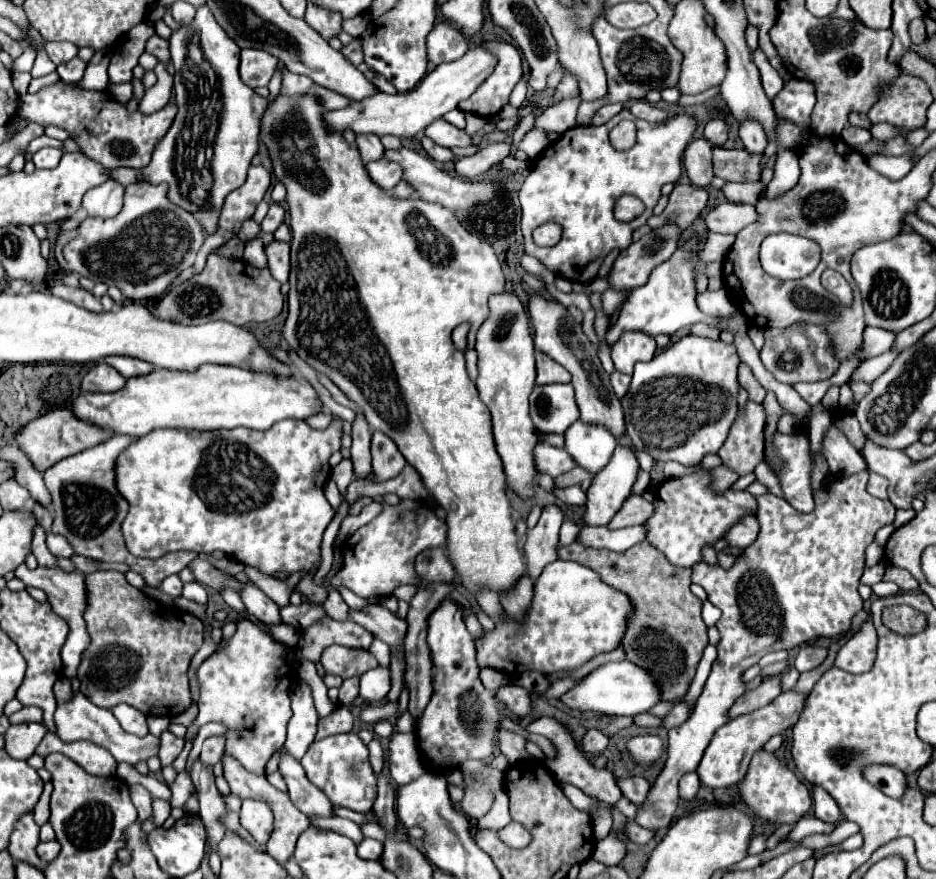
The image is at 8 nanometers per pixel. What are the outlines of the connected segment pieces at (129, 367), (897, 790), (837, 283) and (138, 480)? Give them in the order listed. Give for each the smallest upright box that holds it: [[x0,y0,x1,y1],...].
[[105,355,153,379],[863,765,907,797],[821,269,853,307],[115,419,341,577]]

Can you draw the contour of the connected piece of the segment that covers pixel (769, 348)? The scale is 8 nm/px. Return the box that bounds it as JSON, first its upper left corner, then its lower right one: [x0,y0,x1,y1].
[761,323,841,385]

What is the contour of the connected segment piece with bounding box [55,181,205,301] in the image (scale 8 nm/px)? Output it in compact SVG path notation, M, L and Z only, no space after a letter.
M137 181L125 187L123 211L113 219L87 217L69 233L59 233L55 255L65 271L75 271L93 281L115 285L127 299L145 301L161 297L171 281L187 267L205 241L205 231L195 215L167 199L167 185Z

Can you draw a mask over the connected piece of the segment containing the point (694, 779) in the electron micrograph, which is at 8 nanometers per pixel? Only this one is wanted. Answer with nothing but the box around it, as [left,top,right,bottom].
[679,773,701,801]

